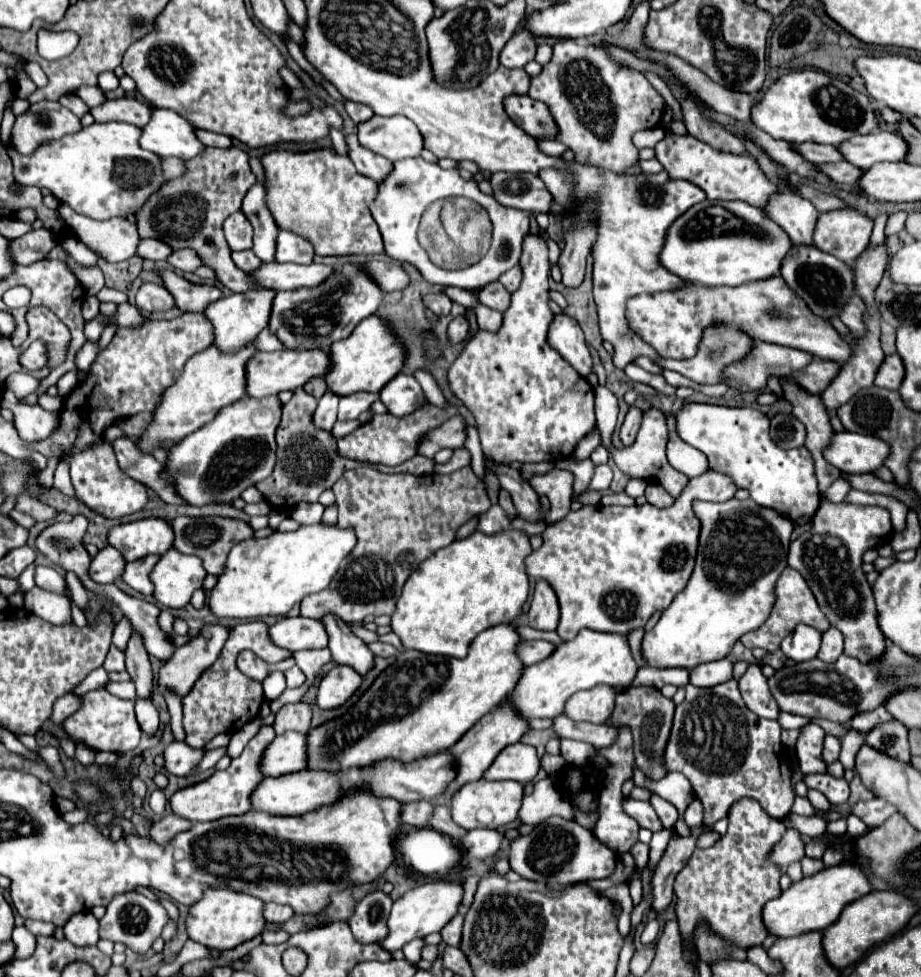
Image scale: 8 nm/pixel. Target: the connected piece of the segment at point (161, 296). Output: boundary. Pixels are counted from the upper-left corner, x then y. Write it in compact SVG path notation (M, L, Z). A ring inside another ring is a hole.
M143 283L137 291L137 307L143 313L155 313L155 311L169 311L175 307L173 295L157 283Z

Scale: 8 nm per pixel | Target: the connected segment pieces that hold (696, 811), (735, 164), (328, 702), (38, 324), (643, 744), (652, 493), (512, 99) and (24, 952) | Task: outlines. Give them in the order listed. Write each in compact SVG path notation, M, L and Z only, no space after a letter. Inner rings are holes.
M697 799L691 801L691 805L685 811L685 821L687 821L689 827L703 825L703 805L701 805L701 801L697 801Z
M673 131L665 133L663 141L655 147L655 159L665 167L669 177L673 179L685 179L697 187L701 187L711 201L745 201L749 205L761 207L765 205L765 199L769 199L771 193L777 193L761 173L757 173L757 165L749 161L745 155L735 155L727 151L713 149L711 145L695 139L693 135L675 135Z
M337 665L333 673L327 673L317 691L317 705L321 709L337 709L351 699L351 695L361 687L363 677L353 673L347 665Z
M31 307L25 319L29 325L29 337L25 343L29 345L33 339L47 341L51 367L59 365L65 359L65 349L69 343L69 329L45 307Z
M631 687L625 693L617 695L617 699L615 699L615 711L613 711L609 723L613 727L629 727L631 729L631 735L635 739L633 749L635 749L637 767L651 779L661 779L667 773L663 769L661 755L665 749L665 741L669 739L673 709L675 709L675 703L671 699L663 697L661 691L655 687Z
M657 483L651 485L651 487L647 487L645 499L647 499L647 503L653 503L655 507L669 507L669 505L675 501L675 499L669 497Z
M509 95L505 99L505 109L517 127L539 141L553 141L559 133L549 107L541 101L531 99L529 95Z
M25 927L13 929L13 941L17 945L17 953L13 959L27 959L35 951L35 935L31 935Z

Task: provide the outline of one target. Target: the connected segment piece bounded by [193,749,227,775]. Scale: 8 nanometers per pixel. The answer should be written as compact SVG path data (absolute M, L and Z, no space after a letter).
M213 749L213 751L205 753L205 755L203 755L203 759L199 761L199 765L195 767L193 775L195 775L195 773L201 773L201 771L207 771L207 769L211 769L211 767L215 767L215 763L217 763L223 755L227 755L227 751L225 751L225 749Z

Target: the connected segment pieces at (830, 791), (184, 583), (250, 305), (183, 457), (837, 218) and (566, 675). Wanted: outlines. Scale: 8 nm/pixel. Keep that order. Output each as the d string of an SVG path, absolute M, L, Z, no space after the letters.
M829 773L809 775L809 777L805 777L805 783L811 789L821 791L831 803L841 803L841 801L847 801L847 797L849 797L849 785L843 777L833 777Z
M171 547L159 557L149 575L155 587L153 597L169 609L181 609L189 603L193 591L201 589L205 575L199 557L177 553L177 549Z
M249 289L247 293L233 293L229 297L221 297L209 309L205 309L205 315L213 323L215 329L215 343L221 351L237 351L245 347L247 343L255 341L255 337L269 325L271 305L277 291L271 289Z
M243 397L217 413L213 421L197 429L169 451L169 467L163 475L175 481L177 493L191 505L233 501L243 489L267 479L275 467L275 429L281 421L279 397Z
M855 209L821 213L813 233L813 245L851 265L869 245L873 221Z
M581 629L575 639L561 643L553 657L523 669L521 681L511 691L511 703L525 719L557 717L563 713L563 705L573 693L595 685L627 687L635 679L637 669L639 667L631 655L627 635Z

